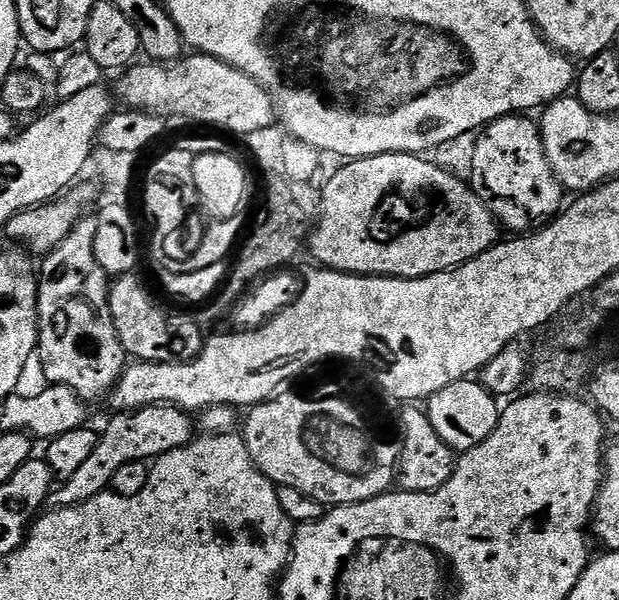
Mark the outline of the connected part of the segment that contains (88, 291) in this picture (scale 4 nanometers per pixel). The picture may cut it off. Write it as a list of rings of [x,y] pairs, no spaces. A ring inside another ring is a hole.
[[[95,217],[81,218],[70,236],[66,236],[58,248],[51,250],[41,261],[44,263],[38,266],[38,362],[40,358],[49,383],[70,388],[88,404],[111,395],[130,358],[122,340],[118,340],[118,332],[110,316],[109,275],[105,274],[94,256],[97,232]]]

